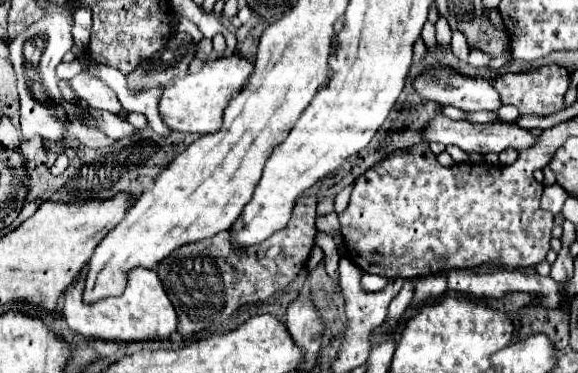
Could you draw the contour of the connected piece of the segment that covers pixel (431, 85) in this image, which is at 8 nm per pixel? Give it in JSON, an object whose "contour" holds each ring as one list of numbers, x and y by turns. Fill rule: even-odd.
{"contour":[[429,70,415,80,415,90,443,106,455,106,465,112,499,110,501,100,487,80,471,80,449,70]]}

